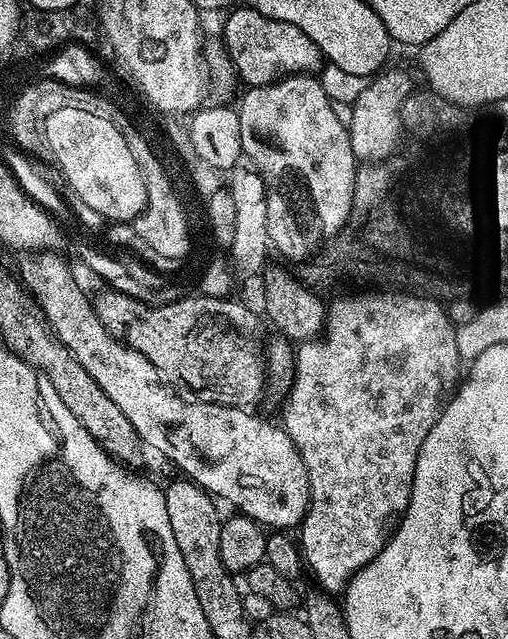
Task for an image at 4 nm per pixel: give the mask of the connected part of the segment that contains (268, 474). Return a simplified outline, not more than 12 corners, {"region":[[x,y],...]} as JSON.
{"region":[[55,252],[20,281],[146,447],[265,528],[300,527],[303,458],[189,400],[103,328]]}

